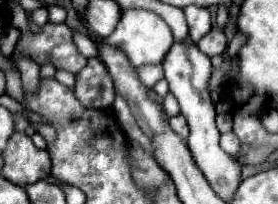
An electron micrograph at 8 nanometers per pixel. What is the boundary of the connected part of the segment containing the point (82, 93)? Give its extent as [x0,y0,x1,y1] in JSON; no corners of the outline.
[74,57,114,109]

